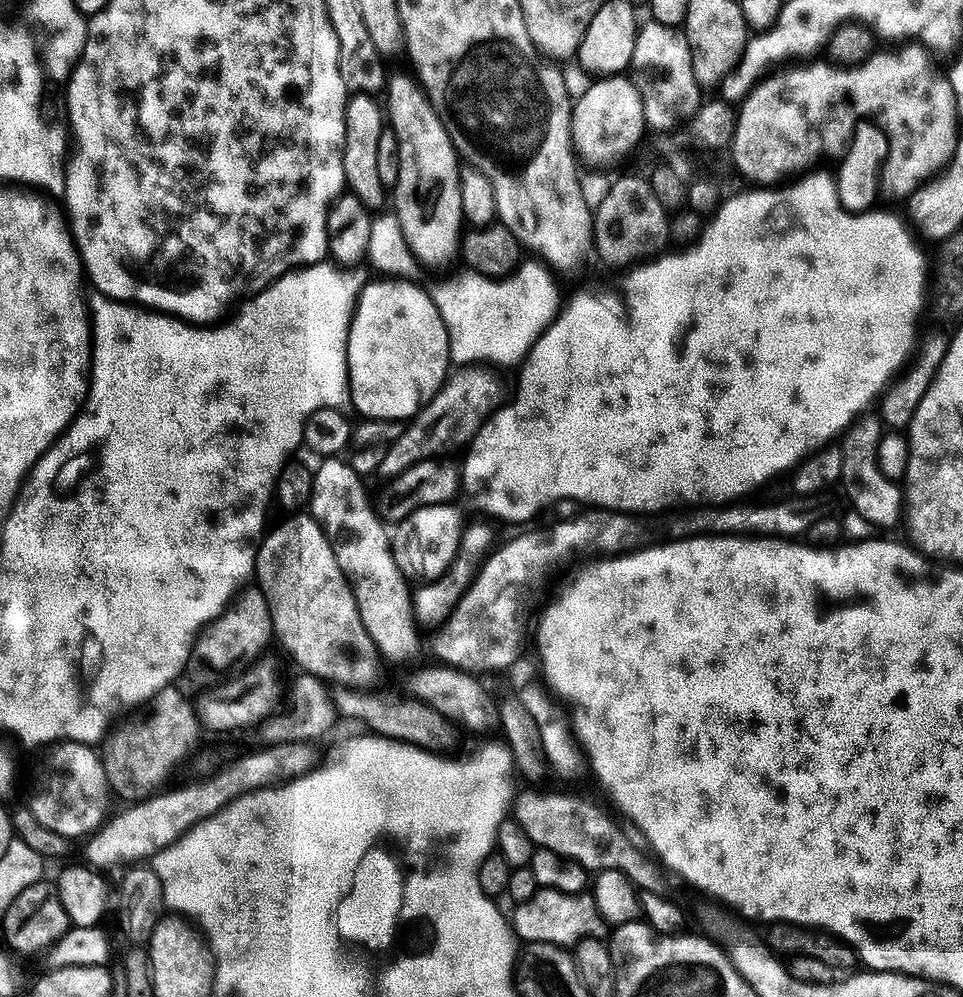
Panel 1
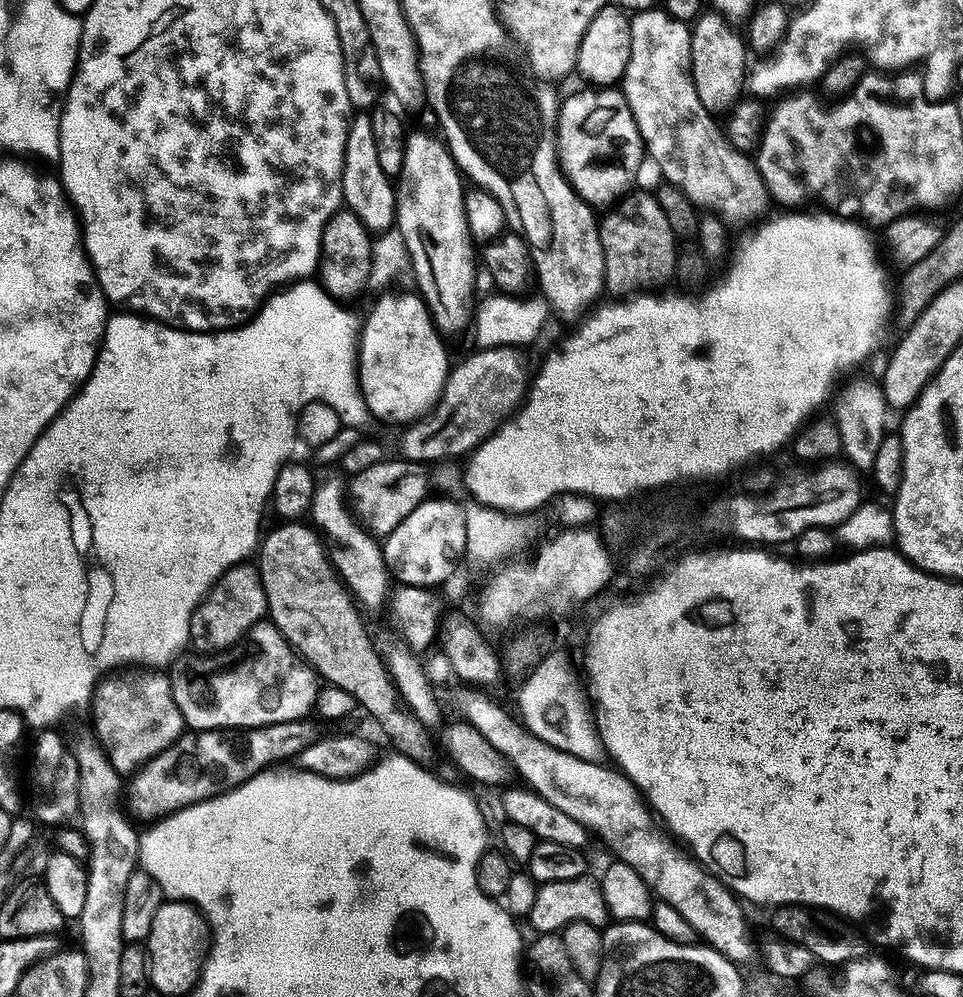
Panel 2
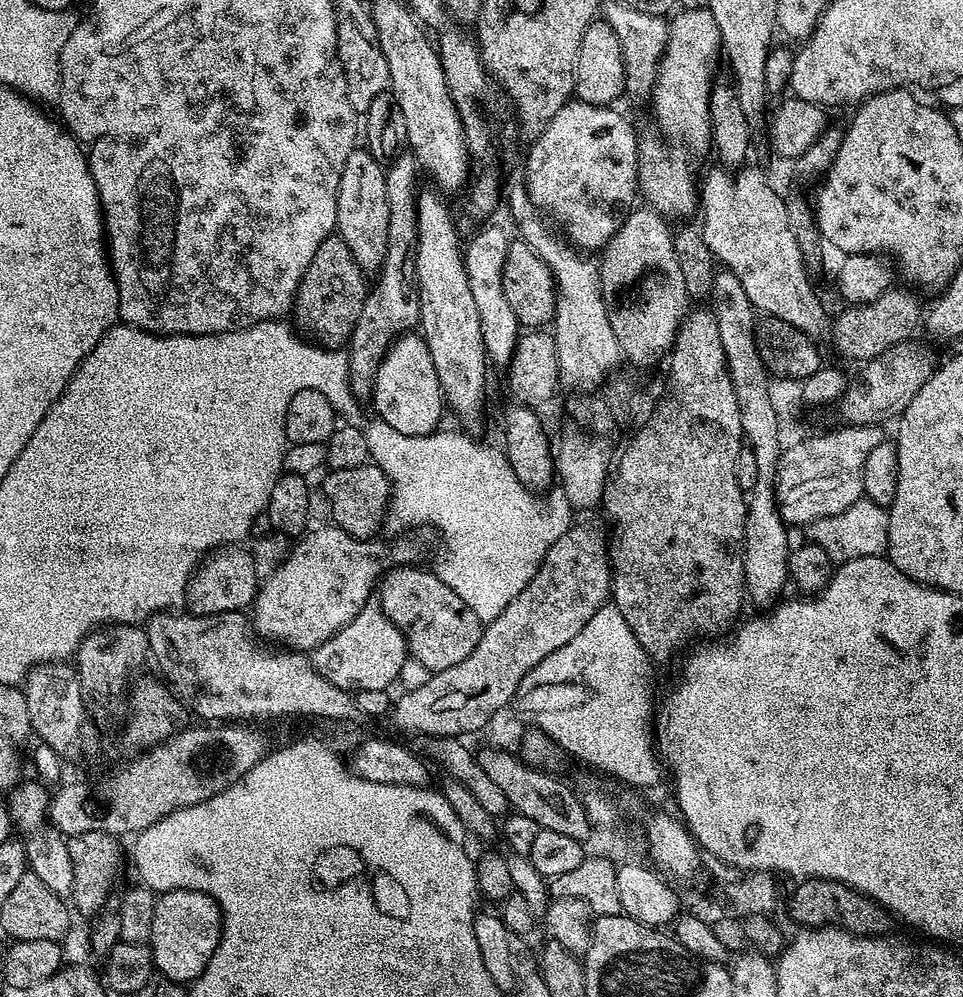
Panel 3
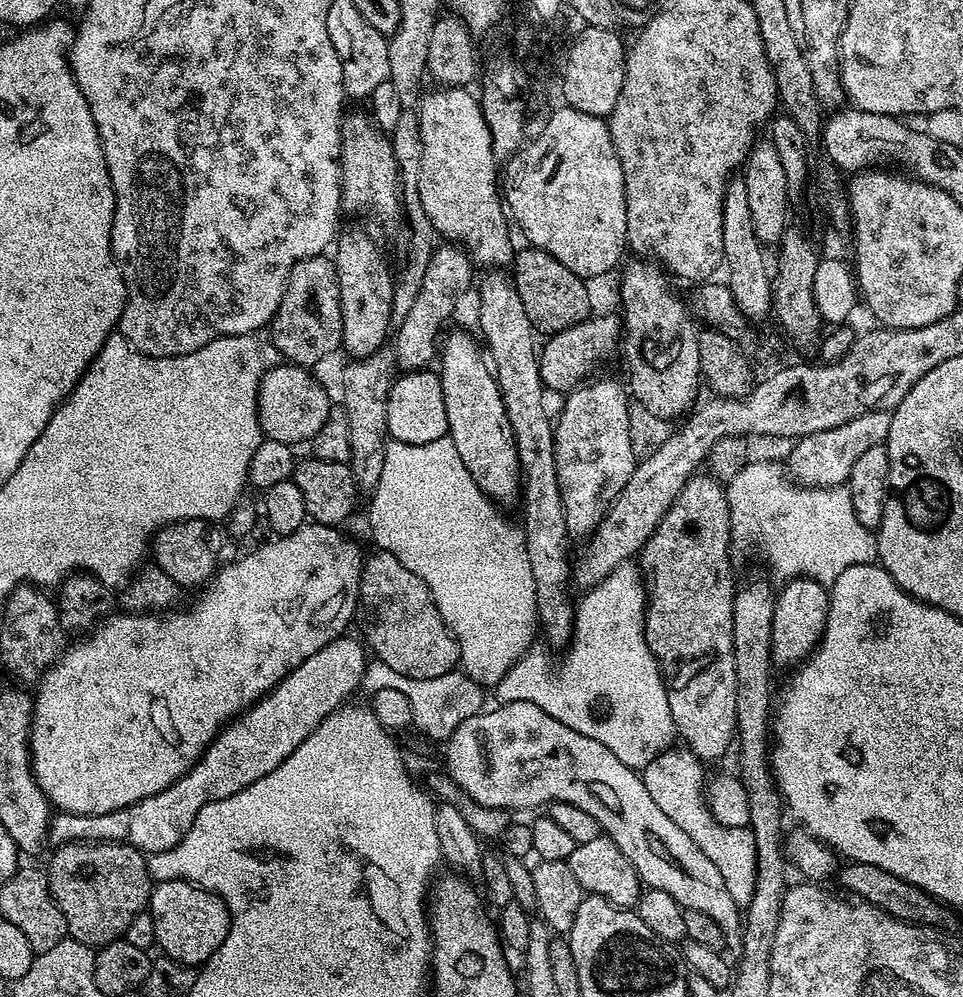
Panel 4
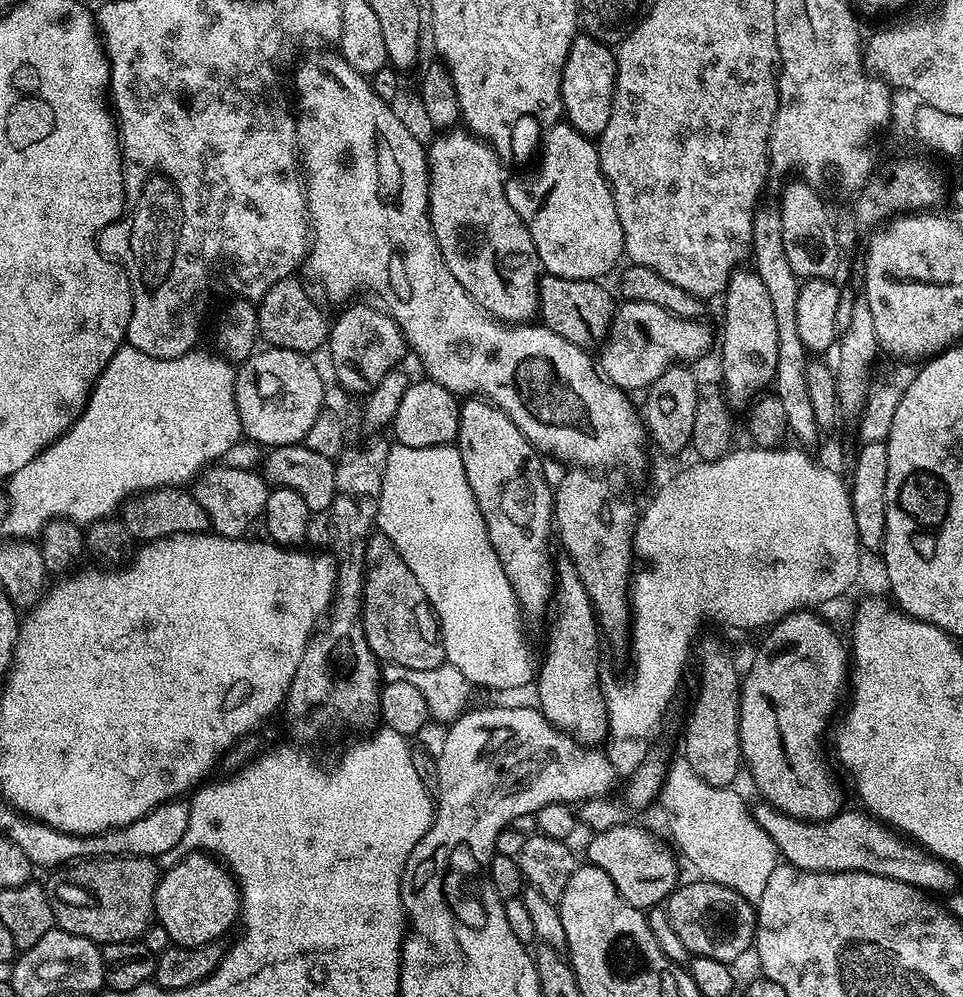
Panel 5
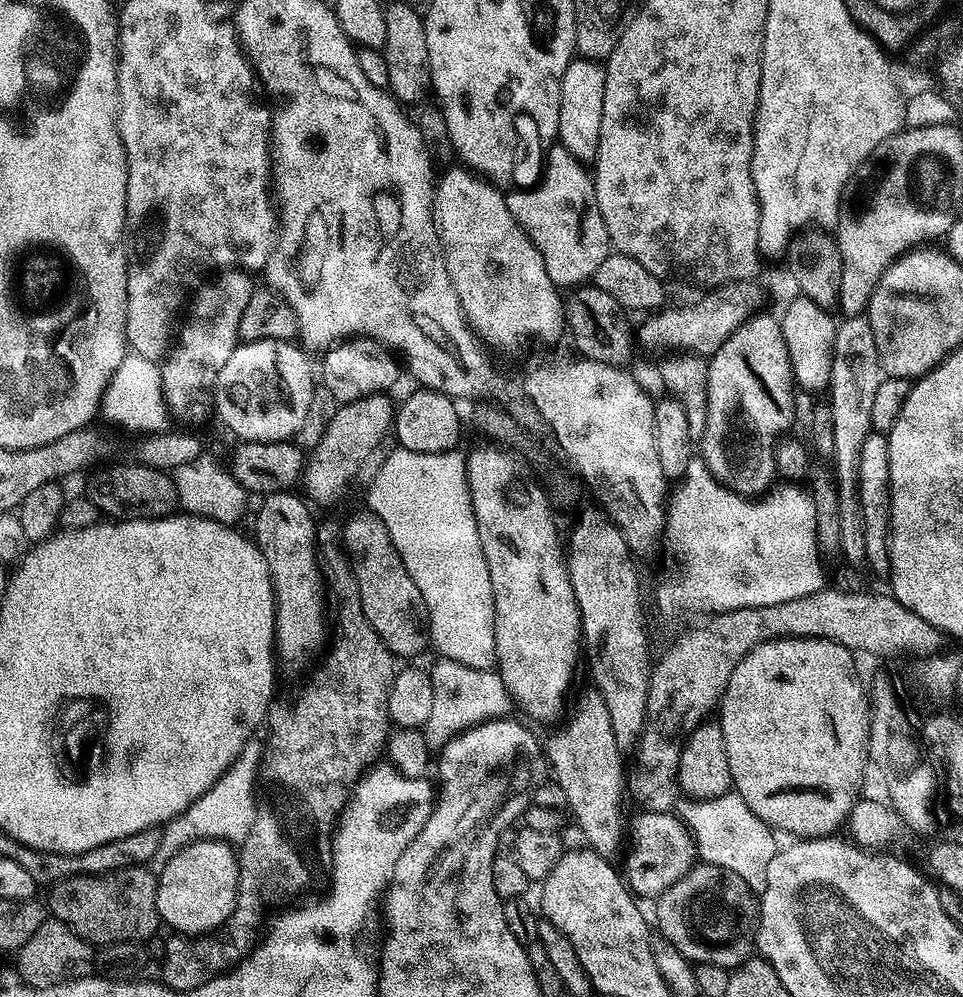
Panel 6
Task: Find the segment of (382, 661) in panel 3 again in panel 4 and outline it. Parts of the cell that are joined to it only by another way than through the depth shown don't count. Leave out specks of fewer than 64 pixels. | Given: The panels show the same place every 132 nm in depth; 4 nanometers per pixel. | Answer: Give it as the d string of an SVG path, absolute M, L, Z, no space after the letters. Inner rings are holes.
M348 634L342 635L334 642L322 646L318 654L310 654L310 658L302 662L302 666L298 666L289 676L282 678L277 688L273 688L268 695L256 701L247 712L231 721L223 732L217 734L209 748L200 755L195 766L185 776L178 778L170 786L166 786L166 790L152 794L150 798L134 802L122 810L114 810L110 814L74 814L57 811L53 815L52 823L48 826L48 840L51 843L54 842L53 845L56 846L77 842L129 844L145 854L165 852L178 846L178 842L186 838L186 830L194 826L194 818L198 818L198 810L202 810L202 806L210 802L218 802L222 798L230 798L230 794L238 794L238 790L258 782L258 778L266 778L266 774L282 766L282 762L286 762L286 758L290 758L290 754L294 754L294 750L302 746L302 742L306 742L310 733L330 713L341 707L347 701L344 699L355 688L359 689L363 685L364 672L368 669L370 656L359 639L358 641L351 640L350 637L351 635Z

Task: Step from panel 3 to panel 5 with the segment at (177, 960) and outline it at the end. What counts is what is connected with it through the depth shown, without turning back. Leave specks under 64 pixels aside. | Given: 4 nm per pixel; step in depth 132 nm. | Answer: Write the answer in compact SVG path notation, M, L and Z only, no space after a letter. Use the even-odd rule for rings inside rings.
M191 852L188 856L183 856L177 862L173 868L167 869L161 875L160 881L156 883L156 915L155 919L160 923L166 930L166 934L169 935L171 943L177 948L200 948L204 944L210 944L219 941L220 935L231 926L232 923L237 923L238 917L240 915L240 890L237 881L234 879L231 872L216 859L215 856L210 856L202 852Z

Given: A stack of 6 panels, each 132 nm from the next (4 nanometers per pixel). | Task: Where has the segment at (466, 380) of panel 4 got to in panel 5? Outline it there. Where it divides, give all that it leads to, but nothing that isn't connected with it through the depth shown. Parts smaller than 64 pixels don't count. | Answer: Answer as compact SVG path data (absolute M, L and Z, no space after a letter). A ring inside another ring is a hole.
M468 398L459 407L460 425L454 444L462 454L462 470L466 470L466 482L470 490L474 490L474 498L484 515L494 554L498 554L498 562L502 562L506 578L510 578L510 586L523 615L540 616L543 612L545 615L552 603L554 587L554 556L553 553L548 553L548 539L553 539L554 536L554 492L550 484L548 488L548 480L544 477L545 461L541 453L524 437L522 430L518 430L518 426L514 426L514 422L510 422L510 418L502 414L502 410L498 410L488 401Z

